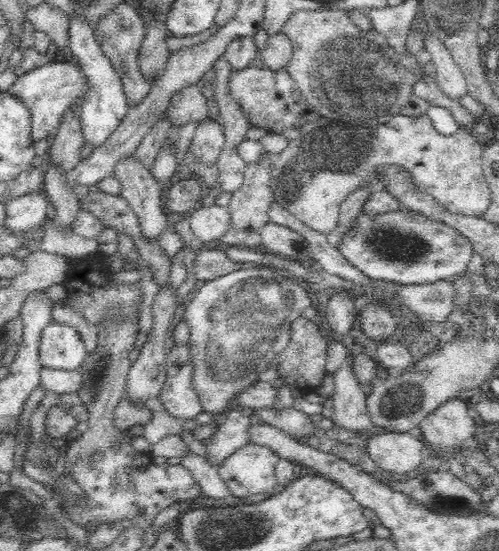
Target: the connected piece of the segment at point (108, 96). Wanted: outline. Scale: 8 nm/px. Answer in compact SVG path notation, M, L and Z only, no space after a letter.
M69 16L69 50L77 58L77 64L85 75L88 87L80 104L80 118L84 141L89 141L95 150L107 142L107 138L119 128L119 124L127 114L129 104L122 87L120 73L113 68L112 62L101 51L101 45L95 37L93 29L82 16Z

